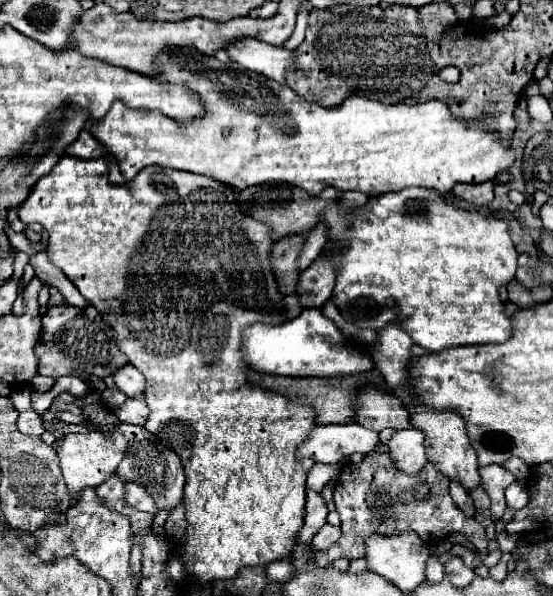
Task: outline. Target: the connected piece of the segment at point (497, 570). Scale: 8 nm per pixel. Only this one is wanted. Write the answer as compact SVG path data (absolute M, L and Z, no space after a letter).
M502 554L500 562L490 568L490 578L504 580L506 578L506 572L508 572L508 560L510 560L510 554Z

